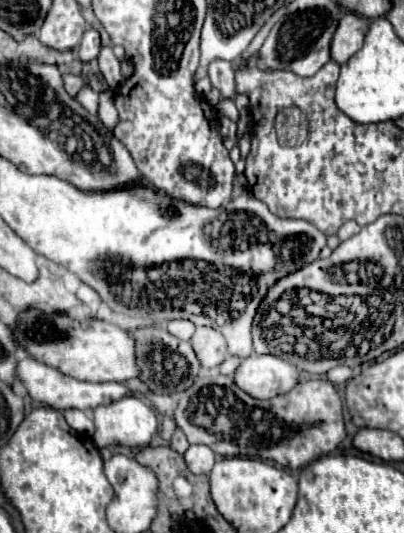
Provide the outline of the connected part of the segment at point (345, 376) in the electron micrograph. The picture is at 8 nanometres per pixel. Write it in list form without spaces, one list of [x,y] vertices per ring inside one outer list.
[[[338,365],[338,367],[330,369],[330,371],[326,373],[326,377],[328,377],[330,383],[334,383],[334,385],[342,385],[342,383],[346,383],[346,381],[352,377],[352,369],[346,367],[346,365]]]

